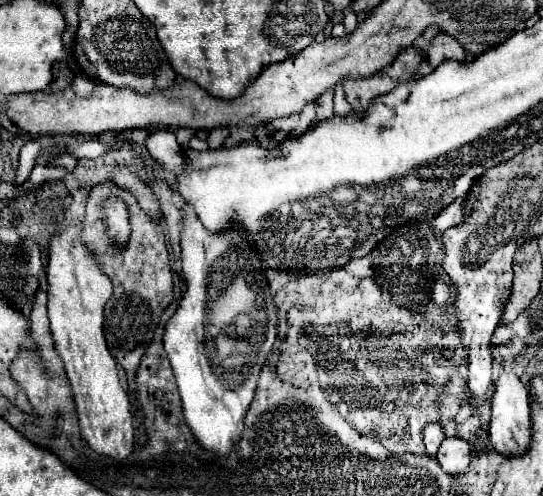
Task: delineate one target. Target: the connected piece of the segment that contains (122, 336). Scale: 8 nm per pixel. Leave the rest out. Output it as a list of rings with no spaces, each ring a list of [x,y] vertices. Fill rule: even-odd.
[[[111,181],[97,183],[87,197],[87,217],[83,225],[83,243],[97,253],[101,269],[111,275],[113,281],[113,297],[105,305],[105,337],[111,355],[121,363],[127,373],[129,391],[133,389],[133,375],[139,367],[139,361],[153,339],[153,331],[159,323],[163,309],[173,301],[173,279],[171,267],[165,249],[165,235],[161,223],[151,219],[135,199],[129,189],[117,187]],[[107,199],[123,199],[129,209],[129,225],[131,235],[127,245],[117,247],[109,241],[105,233],[105,219],[103,219],[103,205]]]

